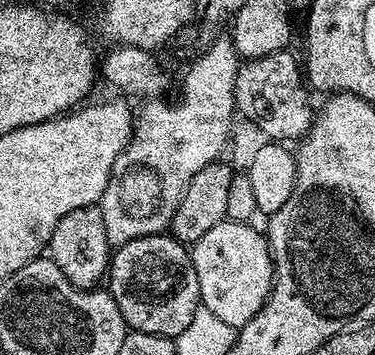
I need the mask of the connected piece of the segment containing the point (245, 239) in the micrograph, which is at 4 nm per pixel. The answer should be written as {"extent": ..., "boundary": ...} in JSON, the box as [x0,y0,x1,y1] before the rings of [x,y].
{"extent":[192,220,274,328],"boundary":[[[227,220],[216,224],[216,228],[208,228],[192,246],[201,305],[212,316],[220,316],[224,324],[235,328],[248,324],[248,320],[258,315],[274,283],[269,241],[261,229],[252,227],[245,222]]]}

